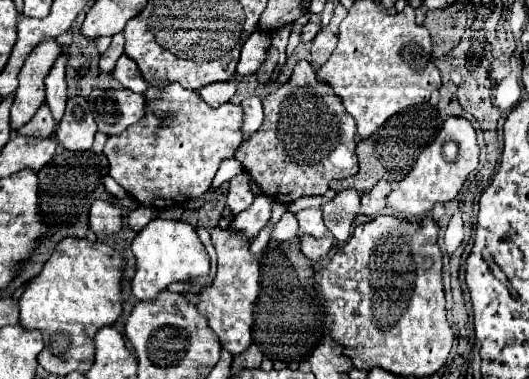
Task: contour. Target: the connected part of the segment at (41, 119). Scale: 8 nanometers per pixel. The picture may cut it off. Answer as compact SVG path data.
M44 103L38 113L32 117L30 123L26 123L24 127L18 129L16 135L26 135L26 137L38 137L38 139L46 139L56 131L56 121L48 109L48 105Z

